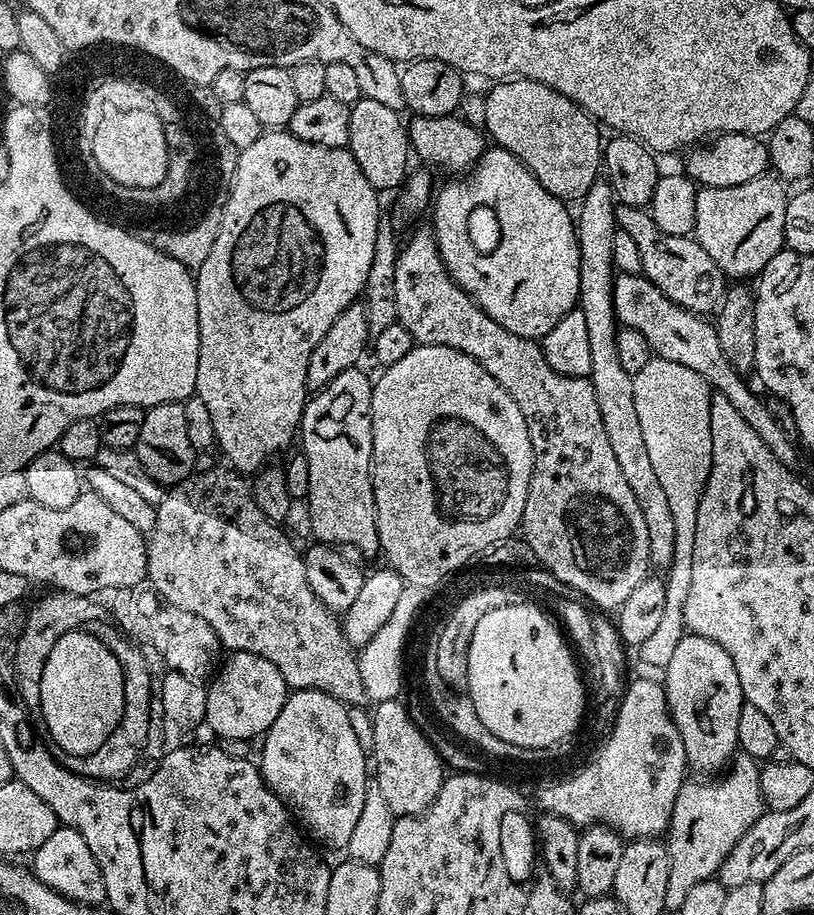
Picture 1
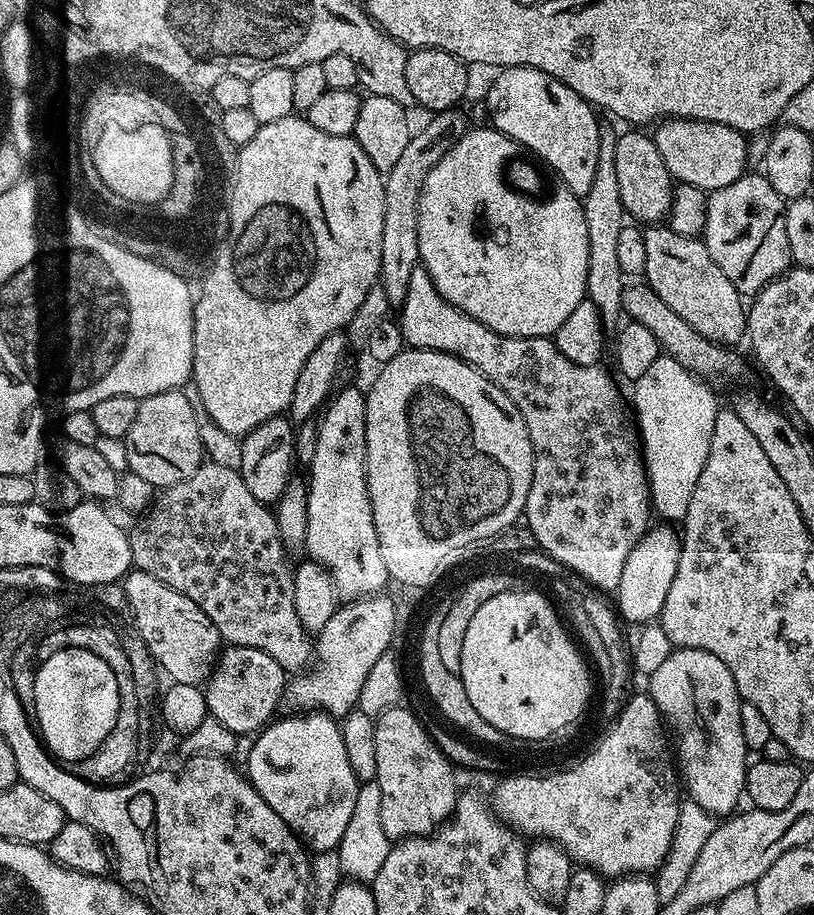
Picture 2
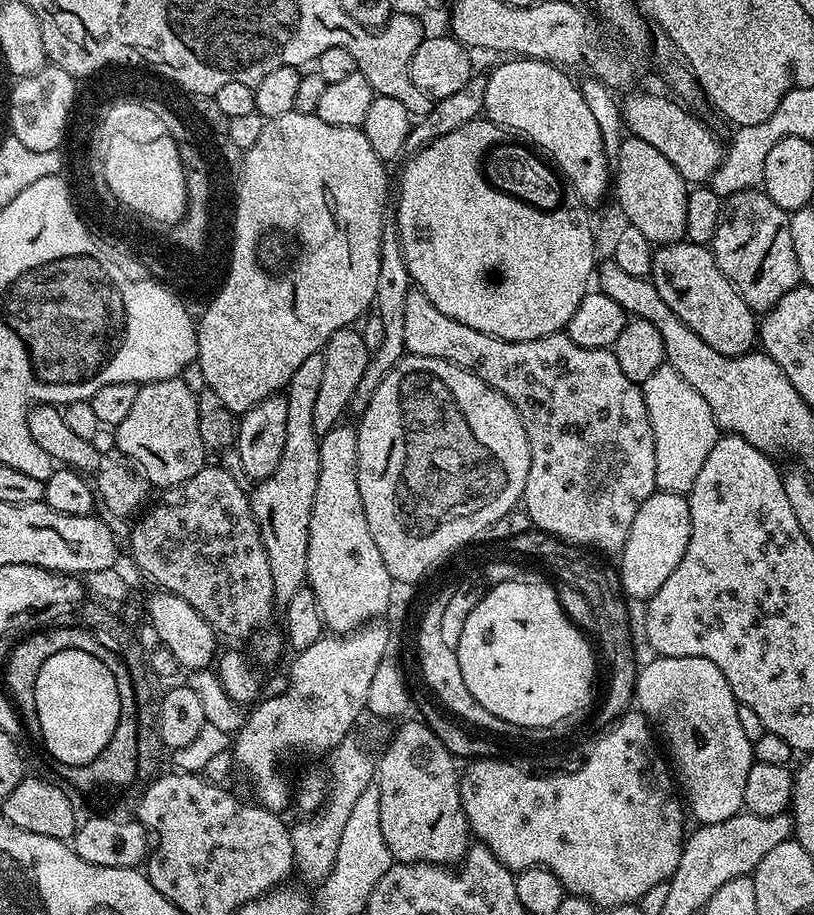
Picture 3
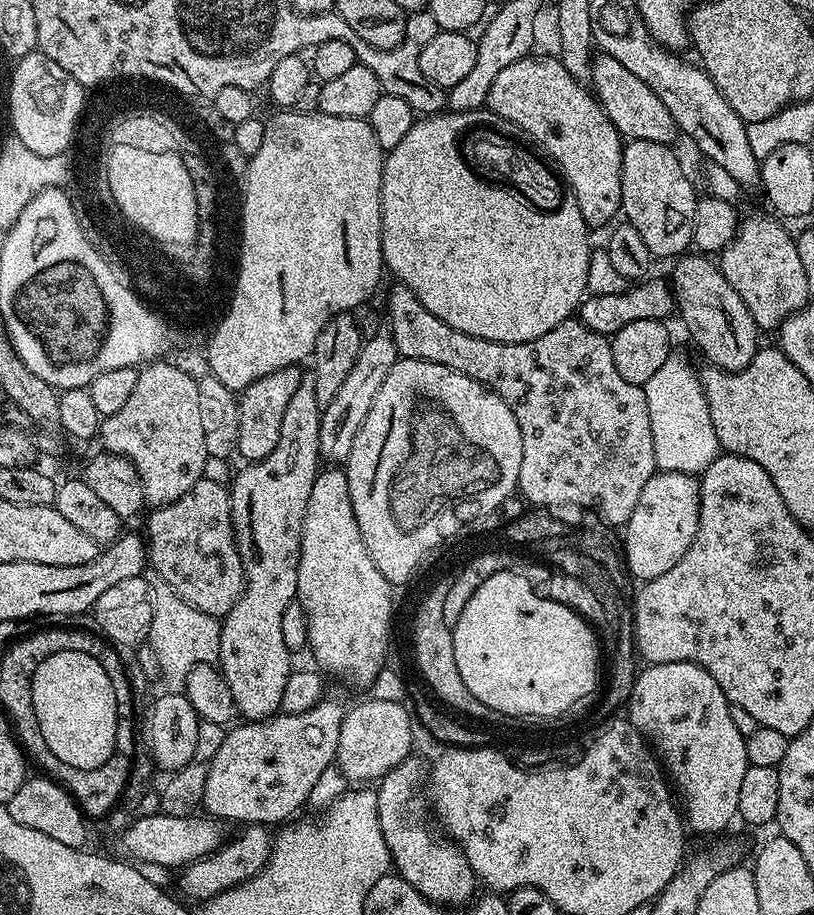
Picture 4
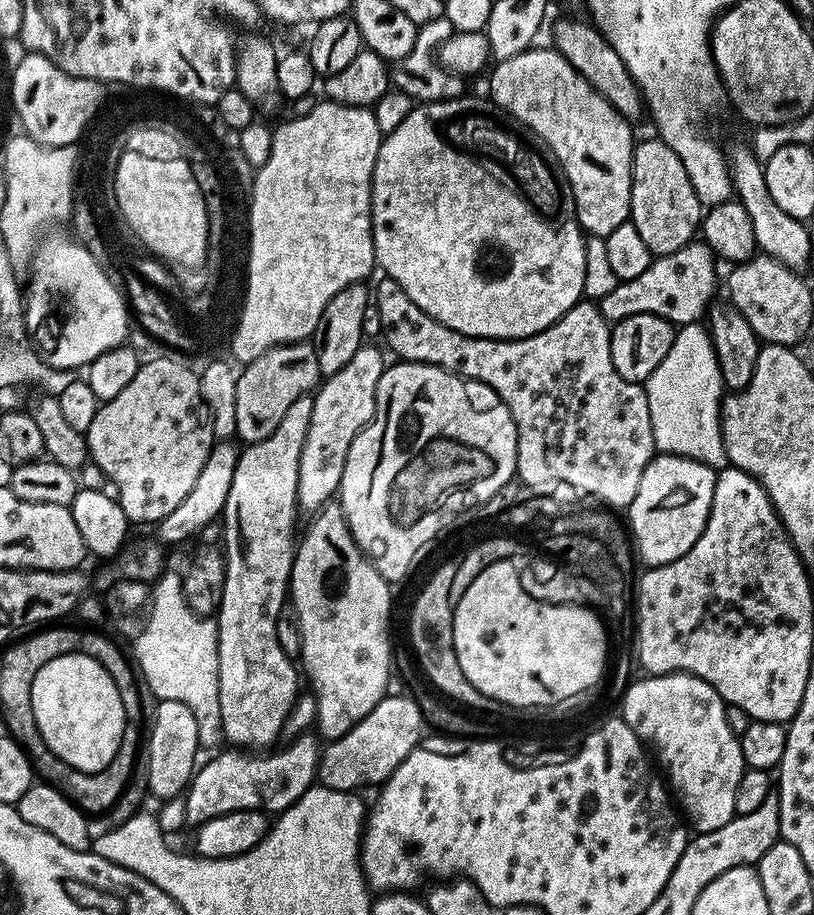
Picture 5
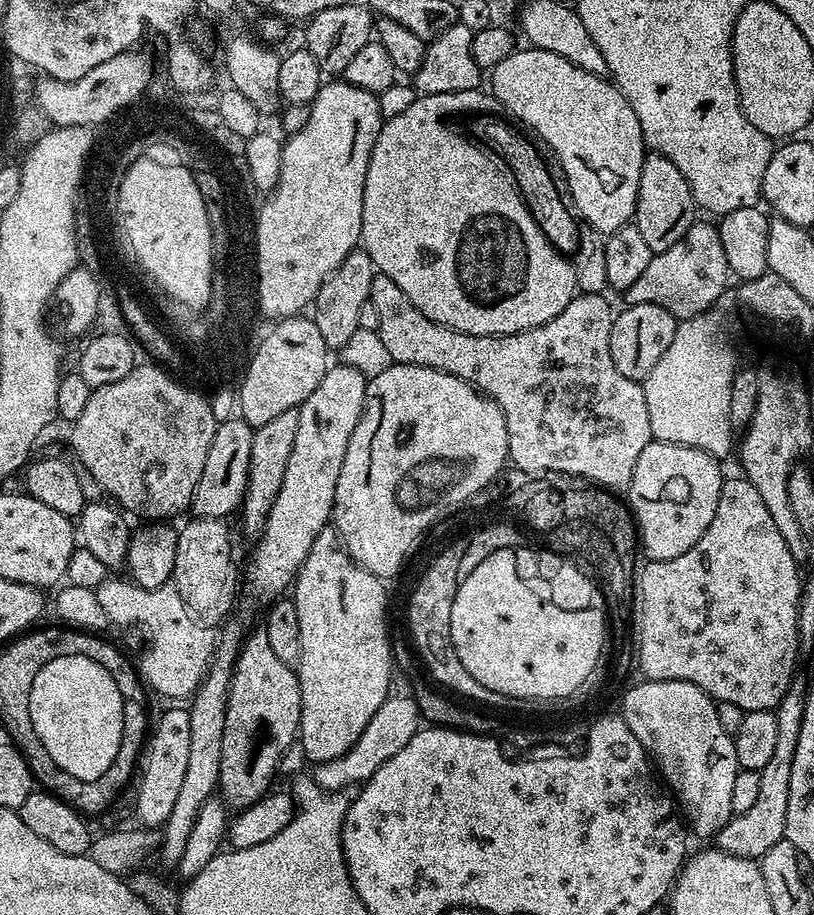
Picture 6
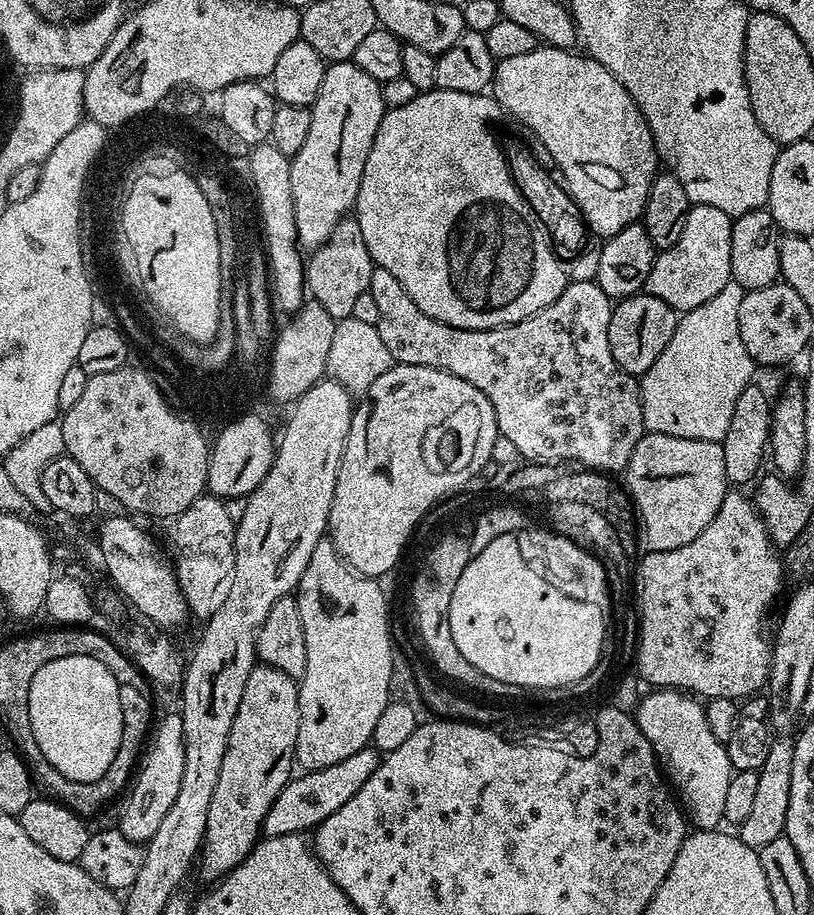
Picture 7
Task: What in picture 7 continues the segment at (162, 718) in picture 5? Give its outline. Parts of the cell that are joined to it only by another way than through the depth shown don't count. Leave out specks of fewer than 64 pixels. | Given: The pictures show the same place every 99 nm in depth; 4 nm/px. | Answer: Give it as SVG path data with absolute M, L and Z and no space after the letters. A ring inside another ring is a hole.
M165 715L161 720L147 741L147 751L143 753L142 763L123 797L124 805L120 808L118 829L126 839L139 845L154 838L154 830L158 830L162 818L166 818L170 805L178 795L178 786L182 786L182 766L188 764L188 755L184 749L183 715Z

